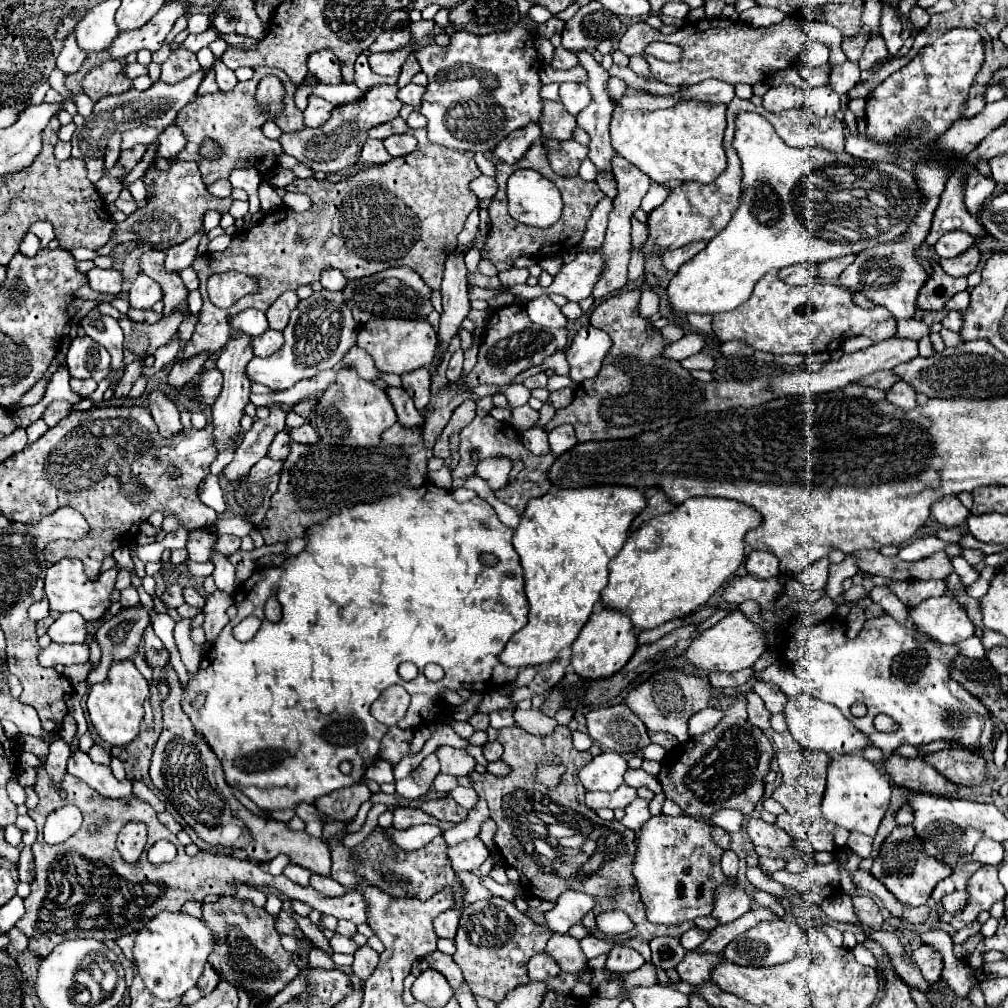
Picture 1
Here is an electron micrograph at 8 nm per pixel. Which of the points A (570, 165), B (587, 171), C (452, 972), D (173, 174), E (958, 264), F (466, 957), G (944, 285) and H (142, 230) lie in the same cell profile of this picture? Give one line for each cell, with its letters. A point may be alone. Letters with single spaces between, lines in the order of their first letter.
A
B
C
D H
E
F
G

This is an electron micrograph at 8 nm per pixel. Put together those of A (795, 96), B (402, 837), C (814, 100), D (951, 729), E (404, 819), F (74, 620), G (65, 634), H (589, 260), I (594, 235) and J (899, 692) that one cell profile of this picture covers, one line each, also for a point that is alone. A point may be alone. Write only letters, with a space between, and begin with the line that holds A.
A
B
C
D J
E
F G
H
I

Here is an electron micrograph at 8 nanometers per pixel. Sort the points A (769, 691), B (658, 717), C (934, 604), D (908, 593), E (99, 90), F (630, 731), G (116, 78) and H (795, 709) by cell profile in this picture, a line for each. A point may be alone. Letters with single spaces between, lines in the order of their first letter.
A
B
C
D
E G
F
H

